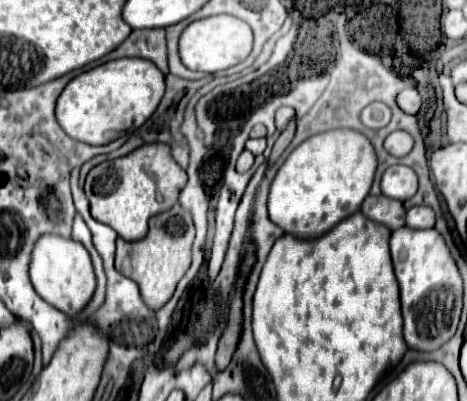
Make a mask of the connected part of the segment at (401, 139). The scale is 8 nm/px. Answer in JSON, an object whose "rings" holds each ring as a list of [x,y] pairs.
{"rings":[[[403,130],[399,132],[391,132],[385,140],[385,150],[393,156],[407,156],[413,150],[415,140],[411,140],[411,136]]]}

